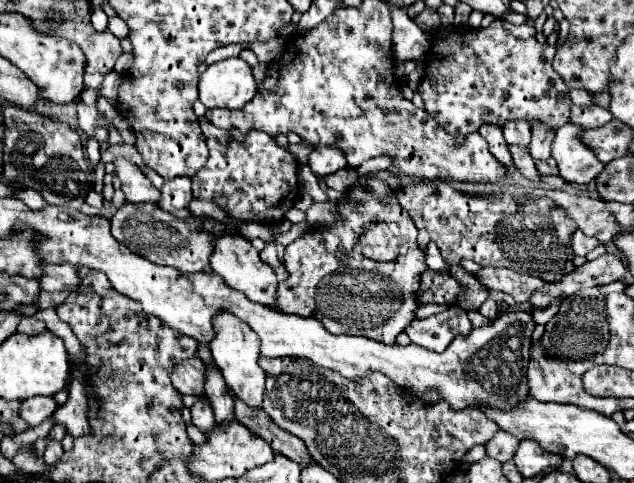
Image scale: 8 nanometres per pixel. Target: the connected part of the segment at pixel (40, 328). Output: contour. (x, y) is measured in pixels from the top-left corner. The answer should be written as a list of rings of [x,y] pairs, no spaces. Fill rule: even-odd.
[[[23,318],[21,320],[21,324],[19,324],[19,332],[25,332],[25,334],[31,334],[31,336],[35,336],[37,332],[45,332],[47,328],[45,328],[45,322],[39,322],[39,320],[35,320],[35,318]]]

